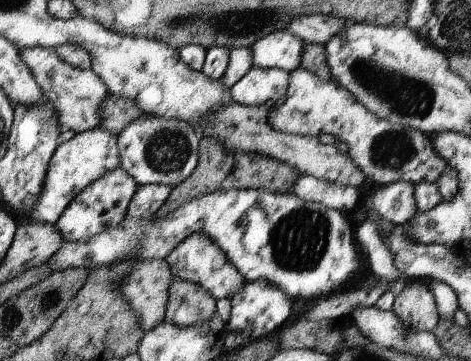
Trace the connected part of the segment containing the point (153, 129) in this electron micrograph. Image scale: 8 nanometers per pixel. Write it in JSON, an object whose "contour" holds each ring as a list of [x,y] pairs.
{"contour":[[[166,117],[139,118],[119,134],[121,168],[138,185],[164,184],[170,187],[187,180],[198,166],[198,148],[202,136],[185,121]]]}

